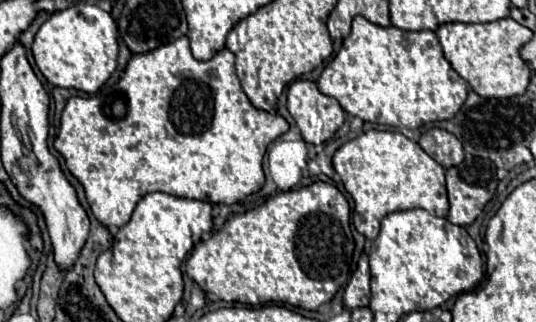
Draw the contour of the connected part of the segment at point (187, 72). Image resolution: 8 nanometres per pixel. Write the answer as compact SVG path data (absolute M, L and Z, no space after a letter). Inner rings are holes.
M182 36L182 38L178 38L174 42L162 44L162 46L154 48L154 50L144 52L144 54L132 54L130 60L128 60L128 64L126 64L126 70L124 70L122 78L114 86L102 88L100 92L96 92L94 96L88 96L88 98L72 96L66 102L66 108L62 112L60 132L58 132L56 140L54 140L54 148L64 156L68 170L82 182L82 186L86 190L86 198L88 198L88 204L90 204L92 214L100 222L104 222L104 226L118 226L120 228L120 226L124 226L130 220L132 210L136 208L138 200L144 194L150 194L150 192L156 192L156 190L162 190L166 194L180 196L180 198L192 198L192 200L210 202L210 204L234 204L234 202L246 198L248 194L260 190L262 184L264 184L262 158L266 154L266 148L268 148L268 144L272 140L276 140L278 136L282 136L286 130L288 130L288 122L280 114L270 114L270 112L258 110L258 108L254 108L250 104L248 96L244 94L244 90L240 86L240 80L236 76L236 70L234 70L234 54L228 48L216 52L210 60L200 62L200 60L196 60L190 54L188 38Z

